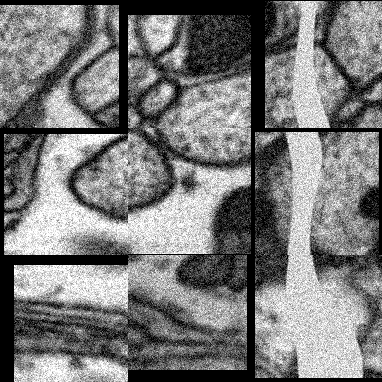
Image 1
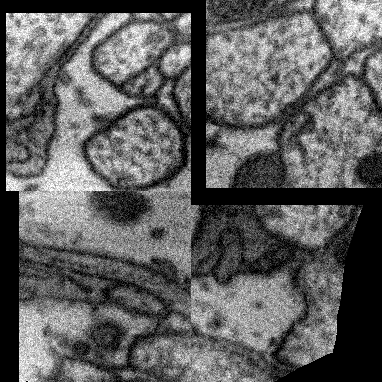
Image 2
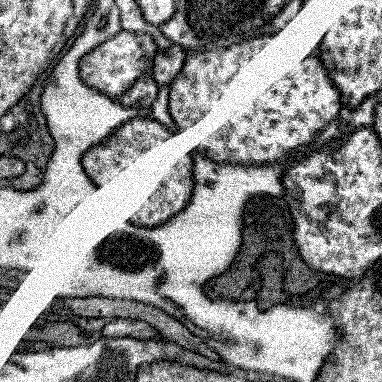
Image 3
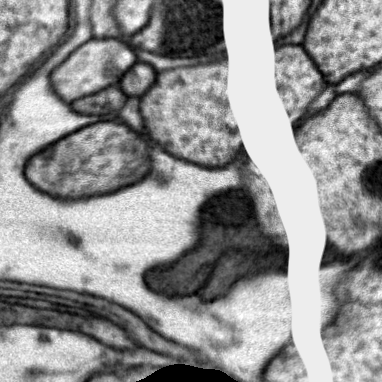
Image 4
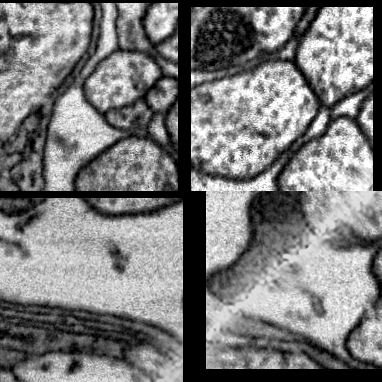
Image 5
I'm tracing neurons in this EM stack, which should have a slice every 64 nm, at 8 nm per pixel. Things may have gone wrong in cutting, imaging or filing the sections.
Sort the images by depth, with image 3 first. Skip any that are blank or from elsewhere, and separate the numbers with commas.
3, 2, 1, 4, 5

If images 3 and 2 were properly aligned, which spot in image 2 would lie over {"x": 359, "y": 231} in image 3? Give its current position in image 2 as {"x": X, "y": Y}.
{"x": 344, "y": 183}

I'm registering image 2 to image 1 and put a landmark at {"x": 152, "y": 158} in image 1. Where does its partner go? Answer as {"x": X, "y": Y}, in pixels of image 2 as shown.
{"x": 172, "y": 135}

